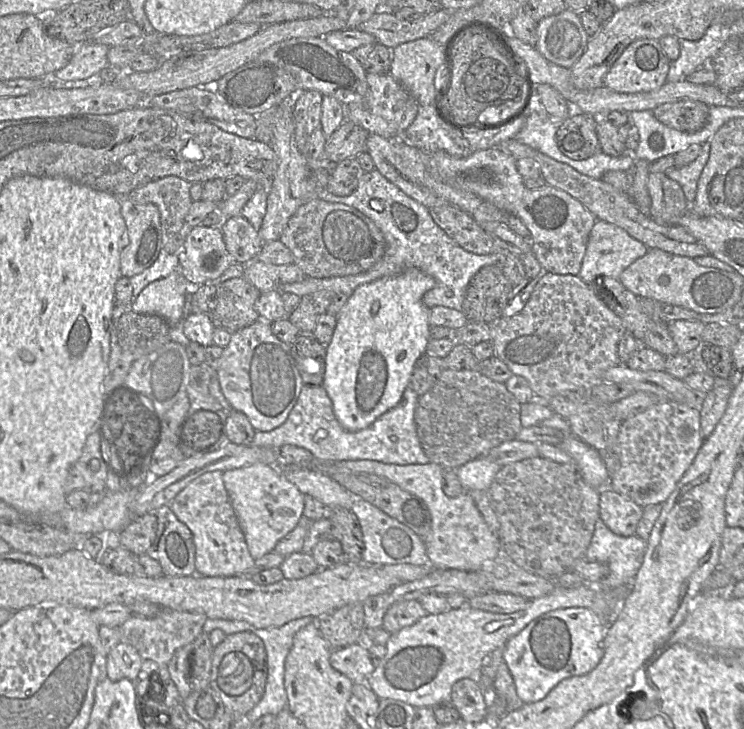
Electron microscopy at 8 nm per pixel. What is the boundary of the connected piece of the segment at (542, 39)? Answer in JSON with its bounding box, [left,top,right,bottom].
[535,8,590,69]

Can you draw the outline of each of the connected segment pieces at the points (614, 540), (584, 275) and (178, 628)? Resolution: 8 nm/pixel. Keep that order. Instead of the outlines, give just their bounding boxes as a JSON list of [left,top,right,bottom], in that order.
[[584,518,646,594],[579,220,649,283],[119,609,207,666]]

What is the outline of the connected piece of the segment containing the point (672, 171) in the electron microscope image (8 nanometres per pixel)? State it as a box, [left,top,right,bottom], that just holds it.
[665,141,710,204]

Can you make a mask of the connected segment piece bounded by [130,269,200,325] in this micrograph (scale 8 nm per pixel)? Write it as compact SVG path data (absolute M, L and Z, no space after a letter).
M173 271L168 277L148 284L130 305L130 310L141 314L153 314L164 318L169 325L177 325L184 320L184 306L191 288L200 286L190 284L181 272Z

